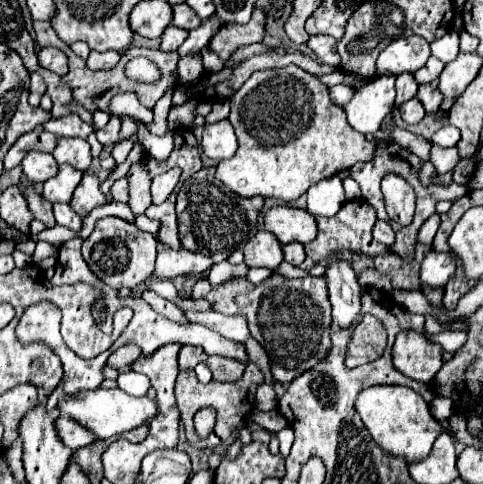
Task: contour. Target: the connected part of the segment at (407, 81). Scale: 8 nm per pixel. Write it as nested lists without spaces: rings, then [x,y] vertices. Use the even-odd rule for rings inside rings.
[[[404,74],[404,76],[396,78],[396,106],[414,98],[416,92],[418,92],[418,84],[412,74]]]

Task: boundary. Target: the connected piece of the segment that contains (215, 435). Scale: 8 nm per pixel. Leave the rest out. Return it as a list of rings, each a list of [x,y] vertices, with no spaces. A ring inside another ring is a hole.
[[[248,364],[246,370],[244,370],[244,376],[238,380],[238,382],[230,382],[230,384],[224,384],[224,382],[208,382],[208,384],[200,384],[196,380],[196,374],[194,370],[184,370],[178,374],[176,378],[176,402],[178,402],[178,410],[180,410],[180,416],[182,416],[182,422],[184,422],[184,428],[186,428],[186,438],[188,438],[188,444],[194,446],[194,448],[216,448],[220,444],[224,444],[232,432],[244,424],[244,420],[248,418],[248,414],[256,408],[256,388],[264,384],[264,374],[262,370],[256,366],[256,364]],[[204,406],[212,406],[216,408],[216,426],[212,430],[212,434],[208,438],[198,438],[196,432],[194,432],[194,424],[192,424],[192,418],[196,414],[196,410],[204,408]]]

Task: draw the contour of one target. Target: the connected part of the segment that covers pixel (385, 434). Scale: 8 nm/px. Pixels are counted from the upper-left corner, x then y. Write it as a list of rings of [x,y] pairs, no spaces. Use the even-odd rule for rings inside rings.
[[[370,386],[370,388],[364,388],[356,400],[356,412],[360,414],[372,440],[376,440],[376,444],[384,452],[388,452],[392,456],[400,456],[408,464],[428,458],[436,436],[440,432],[444,432],[440,422],[430,414],[430,408],[424,402],[424,398],[408,386]]]

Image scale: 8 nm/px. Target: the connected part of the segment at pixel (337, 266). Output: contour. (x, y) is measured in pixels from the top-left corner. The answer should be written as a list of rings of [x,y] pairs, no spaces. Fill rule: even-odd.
[[[334,262],[326,270],[332,302],[332,326],[348,330],[360,314],[362,286],[348,262]]]

